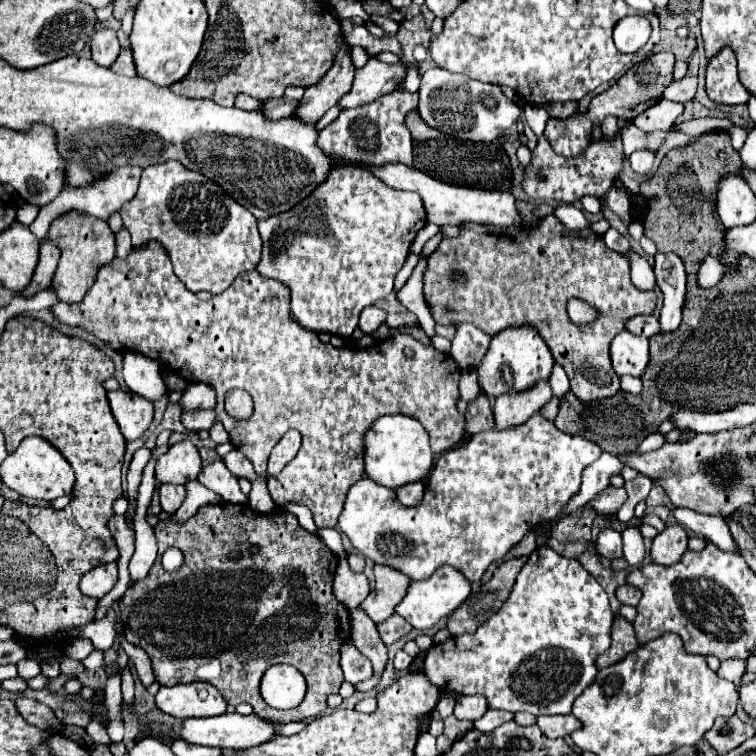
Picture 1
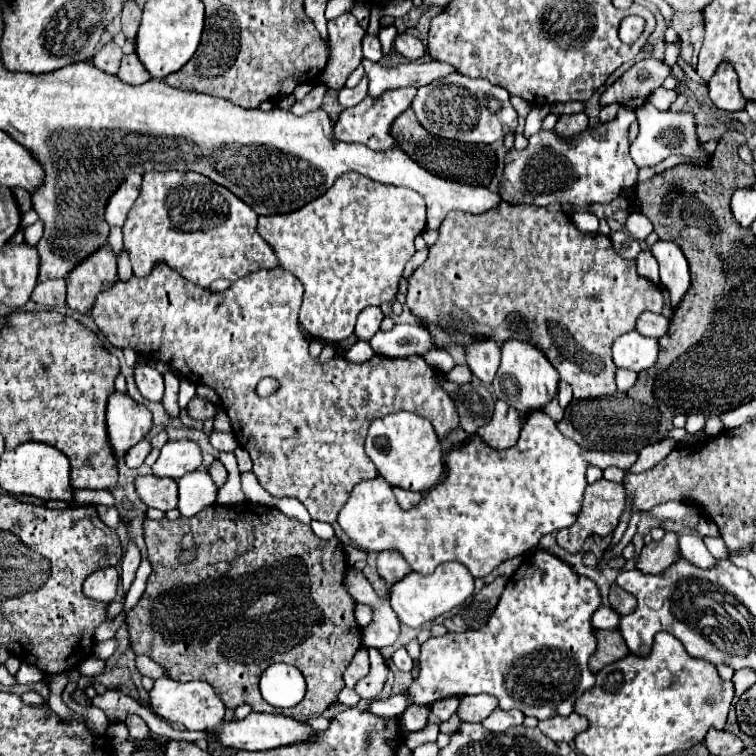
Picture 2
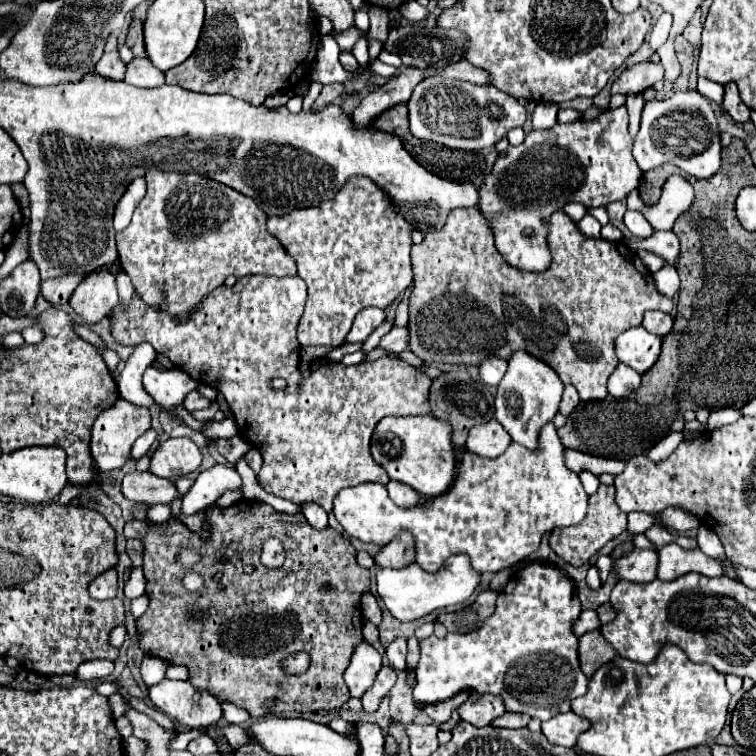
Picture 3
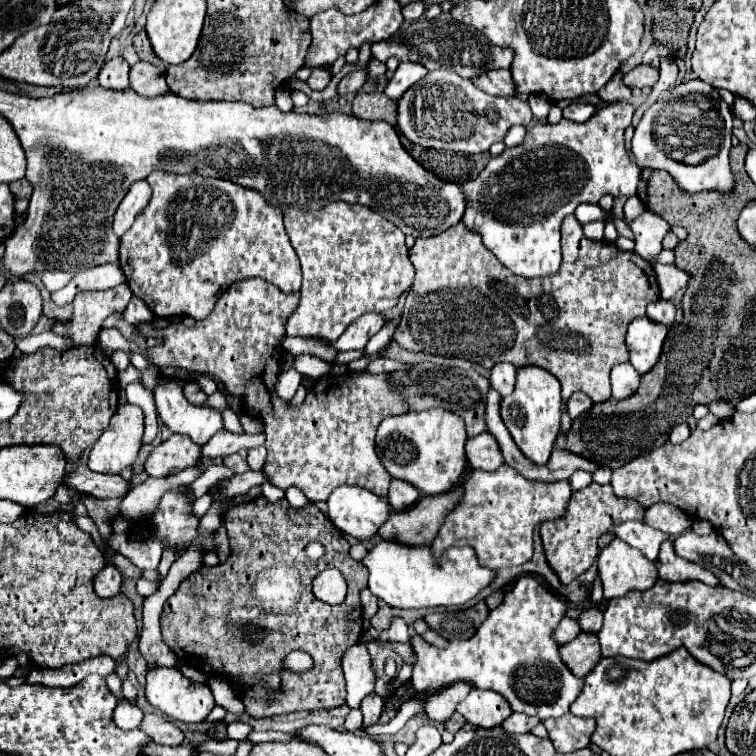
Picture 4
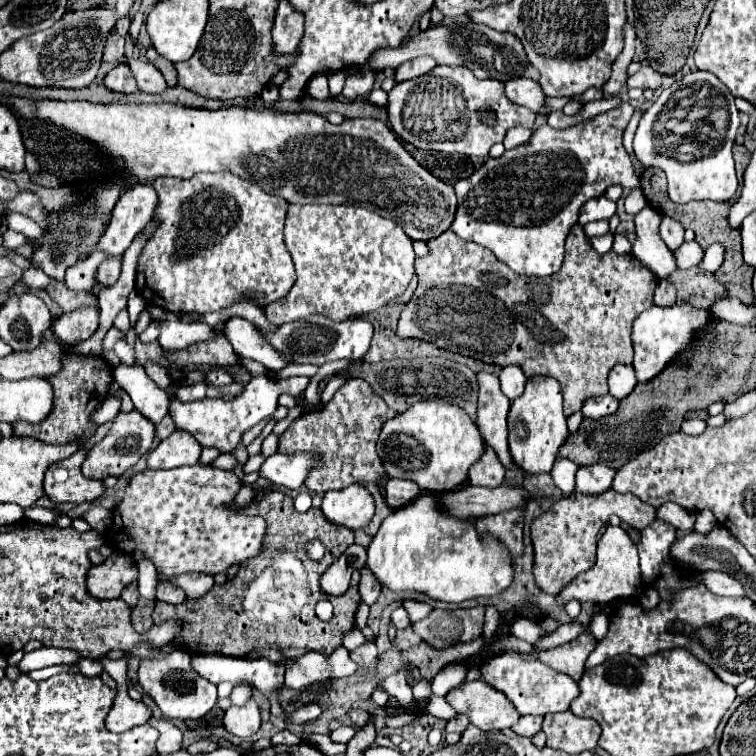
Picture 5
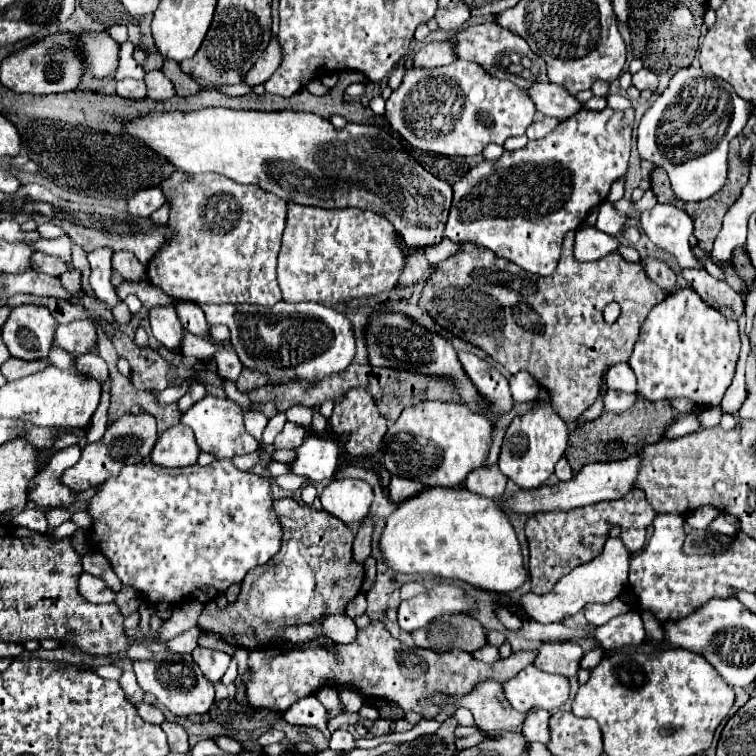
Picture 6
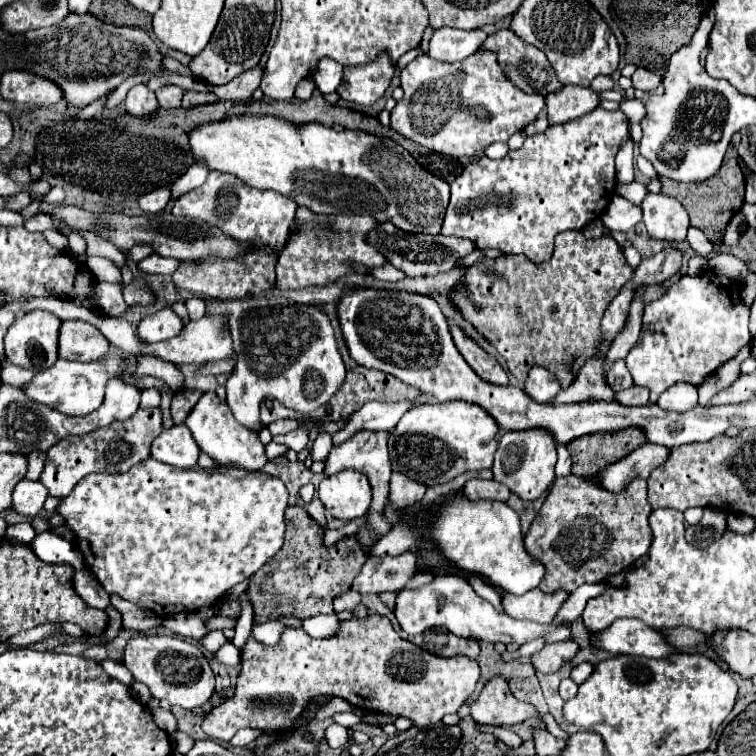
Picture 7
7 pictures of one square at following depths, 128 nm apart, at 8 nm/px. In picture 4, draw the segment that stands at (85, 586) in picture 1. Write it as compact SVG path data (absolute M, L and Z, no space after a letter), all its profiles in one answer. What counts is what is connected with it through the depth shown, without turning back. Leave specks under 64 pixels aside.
M108 564L104 570L100 570L94 578L94 592L100 598L112 598L120 594L120 572Z

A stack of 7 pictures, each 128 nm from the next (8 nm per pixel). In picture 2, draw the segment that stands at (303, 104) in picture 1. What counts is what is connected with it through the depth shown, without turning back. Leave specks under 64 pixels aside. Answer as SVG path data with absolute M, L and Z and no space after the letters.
M342 14L328 22L330 36L330 60L326 72L322 74L322 84L328 92L338 92L344 88L348 76L362 62L362 36L366 32L358 26L352 14Z

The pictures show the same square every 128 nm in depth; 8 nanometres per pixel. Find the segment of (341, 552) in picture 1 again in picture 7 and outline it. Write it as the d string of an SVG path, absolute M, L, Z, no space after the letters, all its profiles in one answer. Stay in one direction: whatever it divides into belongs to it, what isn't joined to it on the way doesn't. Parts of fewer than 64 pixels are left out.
M424 394L418 400L412 400L412 402L398 402L398 404L368 402L354 416L350 416L350 420L336 434L332 434L332 448L334 448L334 444L342 444L344 440L348 440L348 436L362 432L364 428L388 430L390 432L390 430L394 430L394 426L398 424L398 420L402 418L402 414L408 408L424 404L424 402L428 402L428 398Z

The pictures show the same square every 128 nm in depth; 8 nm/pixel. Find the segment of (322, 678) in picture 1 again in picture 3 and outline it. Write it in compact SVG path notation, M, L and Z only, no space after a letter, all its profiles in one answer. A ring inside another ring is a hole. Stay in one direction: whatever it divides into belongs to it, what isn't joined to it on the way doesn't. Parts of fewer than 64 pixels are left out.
M238 502L230 508L220 508L220 506L208 506L204 508L204 514L206 514L206 522L210 524L210 538L204 538L198 534L198 532L192 532L186 524L178 522L178 520L168 520L168 522L162 522L162 524L152 524L152 522L146 522L146 520L130 520L128 524L125 524L123 534L126 539L140 538L142 544L144 544L144 574L146 574L146 596L150 600L148 604L148 610L136 620L136 628L138 628L138 638L140 638L140 648L144 654L148 656L156 656L156 658L162 658L164 662L170 662L170 664L180 664L180 666L186 666L188 668L188 680L196 686L196 688L204 688L204 690L210 690L218 702L230 702L230 704L236 704L244 710L250 712L250 716L256 720L256 718L262 718L266 714L276 714L280 716L282 712L286 710L298 710L298 712L318 712L318 710L336 710L340 708L344 702L348 702L350 698L350 692L344 684L344 670L348 668L350 664L350 656L352 656L352 650L364 640L362 636L362 610L360 610L360 594L362 592L368 592L370 588L370 572L360 568L356 564L356 550L354 546L350 544L348 538L344 538L340 532L336 532L334 528L326 528L326 530L314 530L304 514L282 514L282 512L274 512L272 506L264 504L264 502ZM268 536L274 536L274 538L280 538L280 542L284 544L285 548L285 560L284 566L276 569L266 568L260 561L262 550L262 542L268 538ZM250 546L250 560L252 560L252 566L250 566L250 574L236 568L236 564L232 562L232 556L234 556L234 550L248 550ZM182 548L194 548L202 558L200 562L194 566L194 572L198 572L202 578L204 578L204 588L200 592L188 592L182 584L182 578L184 578L184 568L176 562L176 554L182 550ZM362 574L364 574L364 586L362 586ZM354 620L356 620L356 626L354 626ZM296 652L308 652L310 654L310 666L306 672L302 674L286 674L284 672L284 660L290 656L290 654L296 654ZM272 700L272 706L266 708L264 704Z

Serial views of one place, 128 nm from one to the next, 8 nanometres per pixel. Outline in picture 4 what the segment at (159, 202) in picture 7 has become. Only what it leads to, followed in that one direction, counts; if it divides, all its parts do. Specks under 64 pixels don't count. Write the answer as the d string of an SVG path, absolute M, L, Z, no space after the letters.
M140 180L136 184L132 184L132 188L128 190L128 194L124 196L124 200L120 202L116 214L114 214L114 222L112 222L112 228L116 232L116 236L122 236L134 222L136 214L140 214L148 200L150 200L150 186L146 180Z

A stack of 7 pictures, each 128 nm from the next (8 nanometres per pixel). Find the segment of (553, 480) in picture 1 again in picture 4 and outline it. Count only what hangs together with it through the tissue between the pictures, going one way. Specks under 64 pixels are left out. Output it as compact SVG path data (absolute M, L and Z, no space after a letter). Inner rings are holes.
M502 464L496 472L472 470L462 484L464 496L448 516L432 542L432 556L438 562L448 546L470 546L476 550L480 566L498 570L520 566L534 554L534 530L546 520L560 520L568 510L572 488L568 480L534 482L524 480L520 472ZM340 486L328 498L328 518L348 536L368 540L394 512L386 498L360 486Z

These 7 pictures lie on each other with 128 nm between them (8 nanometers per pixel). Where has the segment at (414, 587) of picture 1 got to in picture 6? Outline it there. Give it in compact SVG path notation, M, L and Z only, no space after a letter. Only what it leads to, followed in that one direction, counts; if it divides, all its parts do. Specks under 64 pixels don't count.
M424 488L420 494L412 496L412 500L398 504L398 508L386 520L380 536L380 552L384 564L394 572L458 580L476 590L506 594L520 588L526 580L520 544L506 512L502 512L494 500L476 496L466 488Z

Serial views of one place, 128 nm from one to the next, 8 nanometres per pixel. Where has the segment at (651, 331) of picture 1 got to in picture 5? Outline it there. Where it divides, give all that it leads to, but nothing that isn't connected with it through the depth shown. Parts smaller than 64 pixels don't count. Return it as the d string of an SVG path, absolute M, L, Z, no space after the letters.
M658 280L658 288L656 288L656 306L672 306L676 304L676 290L672 286L670 280Z

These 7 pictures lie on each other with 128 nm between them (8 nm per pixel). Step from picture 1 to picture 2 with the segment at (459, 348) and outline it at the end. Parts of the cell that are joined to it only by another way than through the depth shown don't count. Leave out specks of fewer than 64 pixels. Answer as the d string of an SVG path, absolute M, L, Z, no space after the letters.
M474 340L464 348L466 364L476 378L482 382L492 382L500 366L500 348L494 340Z

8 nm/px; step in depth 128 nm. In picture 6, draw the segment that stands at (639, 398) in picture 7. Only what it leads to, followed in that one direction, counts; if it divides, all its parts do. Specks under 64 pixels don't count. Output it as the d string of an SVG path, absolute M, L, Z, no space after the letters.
M608 390L604 394L604 412L624 412L636 400L636 394L624 394L616 390Z

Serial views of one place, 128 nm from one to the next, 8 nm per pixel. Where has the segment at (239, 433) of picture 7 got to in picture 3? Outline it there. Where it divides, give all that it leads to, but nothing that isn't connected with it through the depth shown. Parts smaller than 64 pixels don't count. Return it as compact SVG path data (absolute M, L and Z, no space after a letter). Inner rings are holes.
M150 366L144 372L144 390L154 398L156 404L164 408L172 408L176 404L182 404L186 394L198 386L196 380L192 380L186 372L180 368L172 370L158 370ZM226 418L222 422L208 422L204 428L204 436L208 438L232 438L236 436L236 422L234 418Z

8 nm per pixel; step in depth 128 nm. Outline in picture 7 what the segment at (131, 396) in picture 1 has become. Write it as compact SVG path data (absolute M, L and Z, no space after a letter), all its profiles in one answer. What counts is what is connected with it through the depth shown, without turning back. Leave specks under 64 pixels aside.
M148 408L148 410L138 410L128 420L110 424L108 428L98 428L96 432L88 432L88 436L66 436L64 440L60 440L60 444L54 444L48 450L48 458L40 482L48 488L50 496L64 498L84 476L92 472L118 474L150 458L150 446L160 432L162 432L160 410Z

